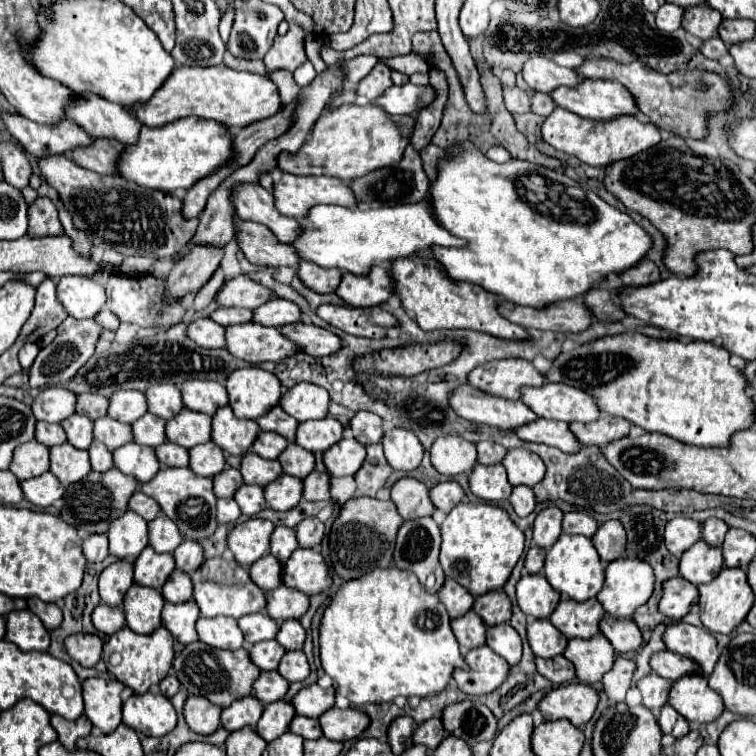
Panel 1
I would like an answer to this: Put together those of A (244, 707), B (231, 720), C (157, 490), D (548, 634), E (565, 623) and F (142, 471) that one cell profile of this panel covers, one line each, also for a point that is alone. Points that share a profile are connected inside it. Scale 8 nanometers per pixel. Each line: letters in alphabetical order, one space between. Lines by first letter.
A B
C
D
E
F

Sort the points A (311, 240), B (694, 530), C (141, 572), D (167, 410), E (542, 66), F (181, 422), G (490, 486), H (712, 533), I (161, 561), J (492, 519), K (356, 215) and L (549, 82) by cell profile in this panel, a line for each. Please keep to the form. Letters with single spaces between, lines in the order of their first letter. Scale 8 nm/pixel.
A K
B
C I
D
E L
F
G
H
J

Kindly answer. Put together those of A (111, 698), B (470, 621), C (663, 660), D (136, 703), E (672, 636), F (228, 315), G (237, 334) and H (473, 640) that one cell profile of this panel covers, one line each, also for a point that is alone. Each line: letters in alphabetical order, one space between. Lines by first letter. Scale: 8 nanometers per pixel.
A
B H
C
D
E
F
G

